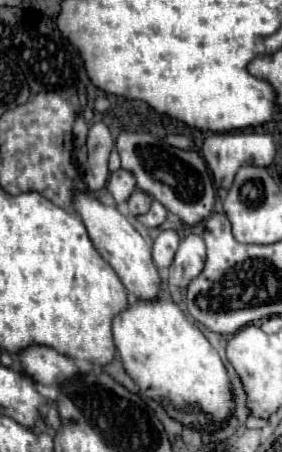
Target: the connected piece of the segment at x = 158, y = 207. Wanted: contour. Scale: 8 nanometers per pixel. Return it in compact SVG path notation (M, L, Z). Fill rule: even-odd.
M155 200L155 202L151 204L149 212L147 212L147 214L137 216L137 220L139 220L143 226L147 226L147 228L157 228L157 226L161 226L161 224L163 224L165 216L167 216L165 206L163 206L161 202L157 202L157 200Z

